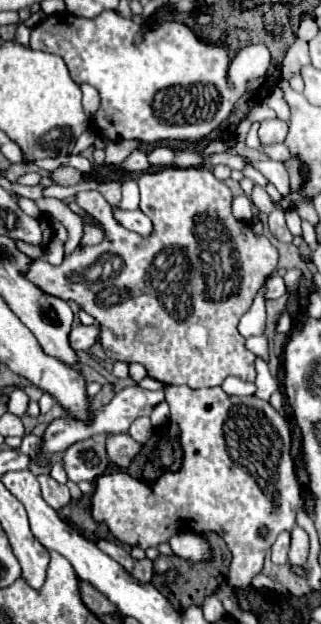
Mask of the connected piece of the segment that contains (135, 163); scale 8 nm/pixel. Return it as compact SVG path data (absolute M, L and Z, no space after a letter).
M135 150L121 166L127 172L147 172L149 170L149 160L147 160L147 154L145 152Z

